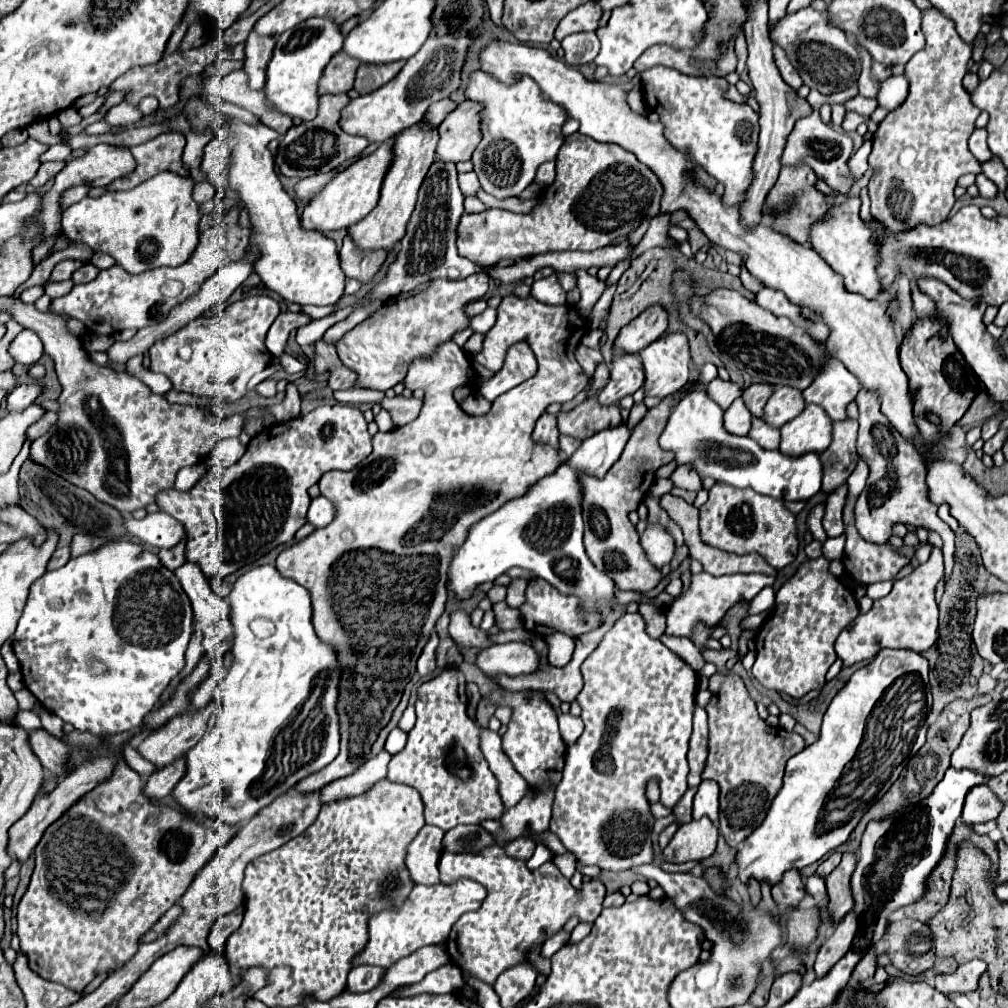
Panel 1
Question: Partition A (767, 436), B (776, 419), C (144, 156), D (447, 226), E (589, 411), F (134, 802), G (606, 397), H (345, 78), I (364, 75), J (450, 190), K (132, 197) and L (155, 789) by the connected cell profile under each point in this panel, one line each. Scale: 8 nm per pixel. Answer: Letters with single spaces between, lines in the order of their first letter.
A
B
C
D J
E
F
G
H
I
K
L

